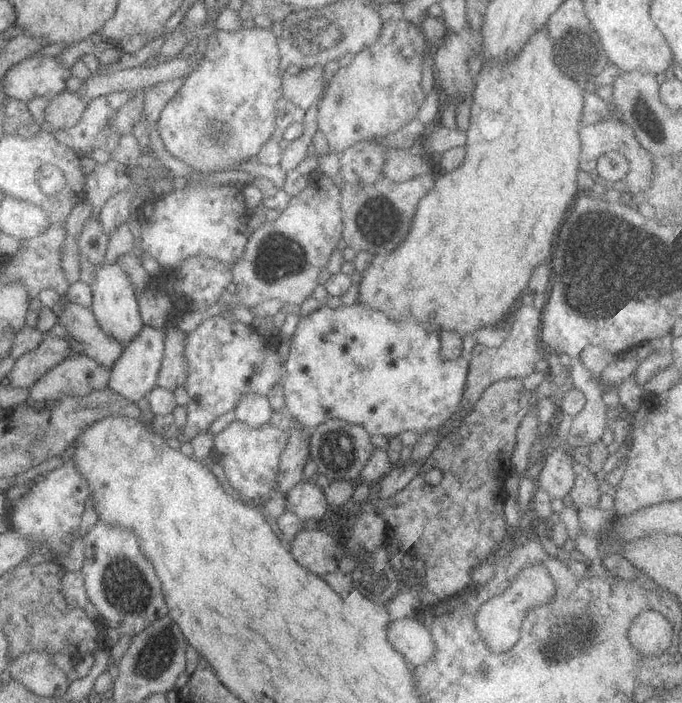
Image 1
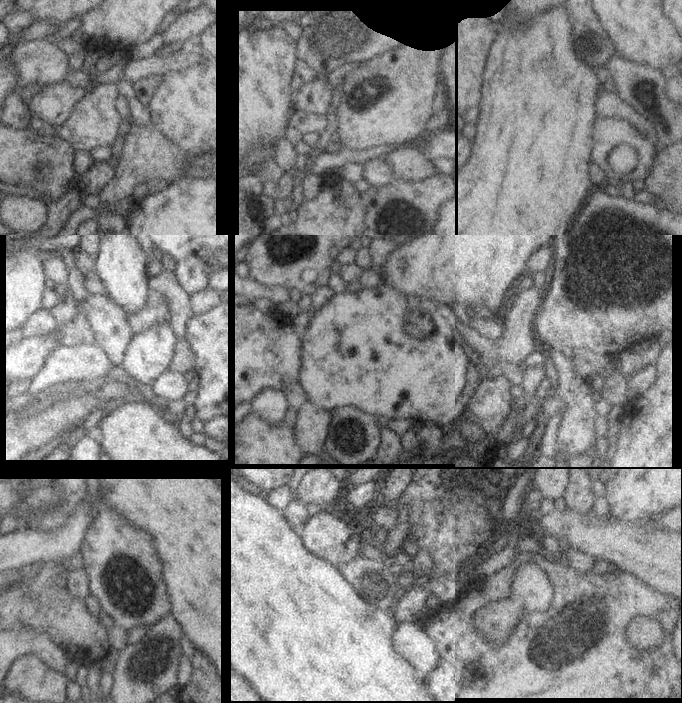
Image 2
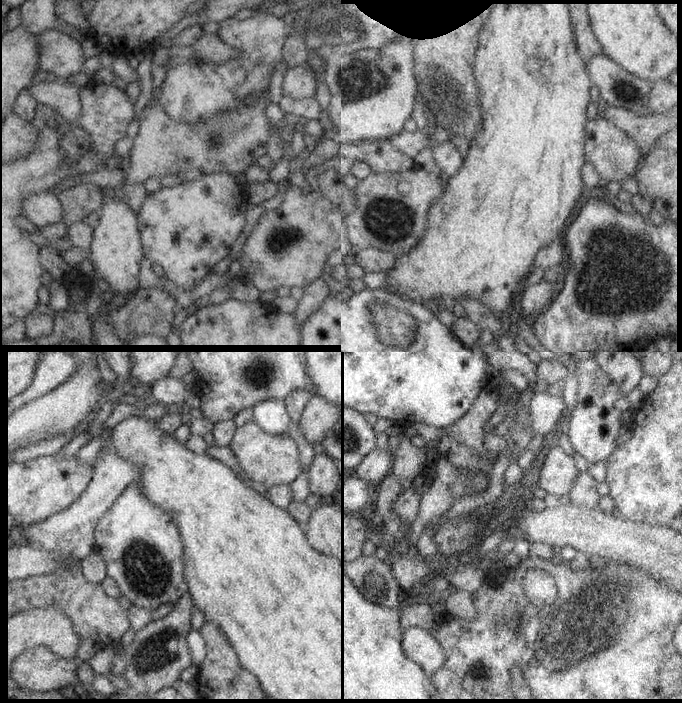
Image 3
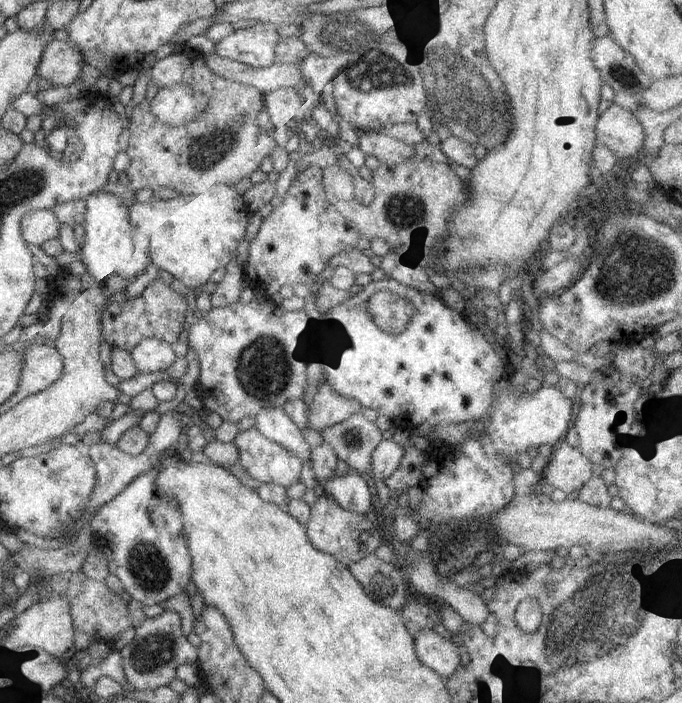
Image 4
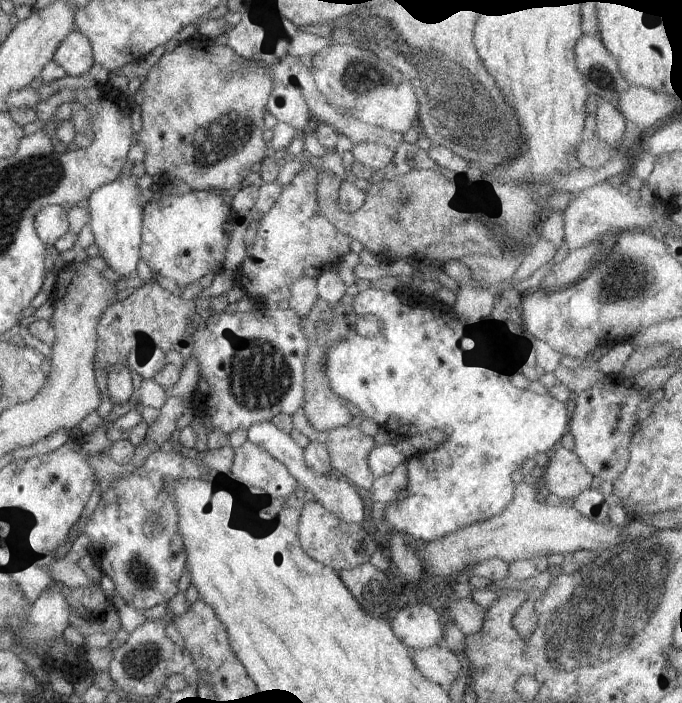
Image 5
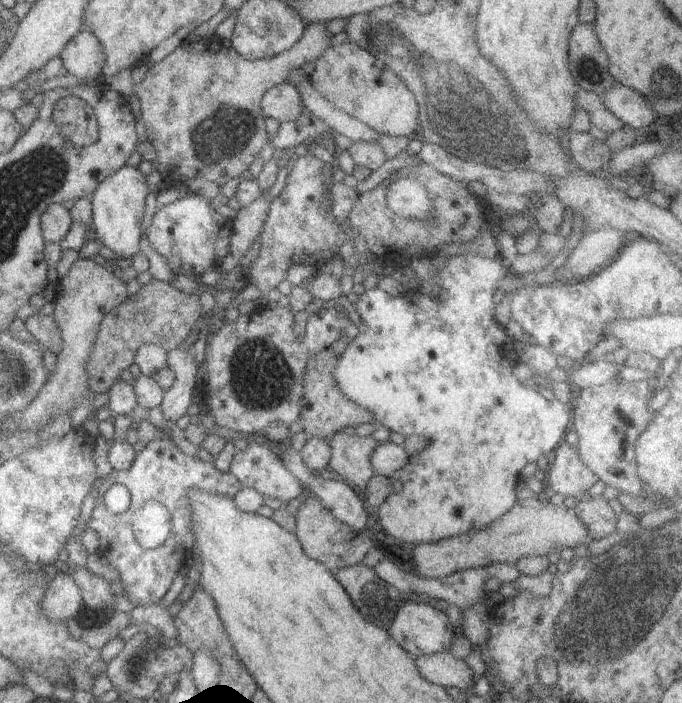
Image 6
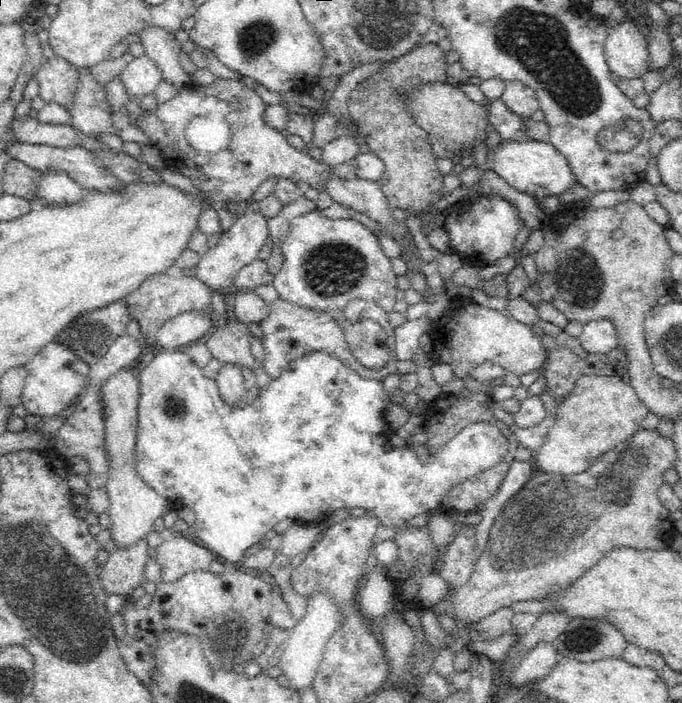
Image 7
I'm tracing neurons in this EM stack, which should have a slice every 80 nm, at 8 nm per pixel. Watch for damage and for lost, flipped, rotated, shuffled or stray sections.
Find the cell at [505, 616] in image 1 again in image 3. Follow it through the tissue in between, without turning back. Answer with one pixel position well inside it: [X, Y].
[540, 589]

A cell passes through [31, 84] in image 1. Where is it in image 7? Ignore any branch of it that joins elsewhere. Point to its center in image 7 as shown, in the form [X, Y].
[679, 163]

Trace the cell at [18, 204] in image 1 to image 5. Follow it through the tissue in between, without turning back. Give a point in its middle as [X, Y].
[52, 221]

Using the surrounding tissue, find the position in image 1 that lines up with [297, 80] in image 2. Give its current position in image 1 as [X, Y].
[280, 78]

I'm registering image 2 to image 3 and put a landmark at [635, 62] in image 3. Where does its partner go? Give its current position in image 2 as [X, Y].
[643, 58]

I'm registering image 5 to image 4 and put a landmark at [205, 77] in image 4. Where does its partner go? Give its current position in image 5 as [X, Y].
[213, 71]

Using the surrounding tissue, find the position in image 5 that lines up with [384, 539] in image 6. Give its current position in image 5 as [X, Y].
[384, 539]

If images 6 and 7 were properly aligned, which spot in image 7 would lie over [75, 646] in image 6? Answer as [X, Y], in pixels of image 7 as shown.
[101, 35]

